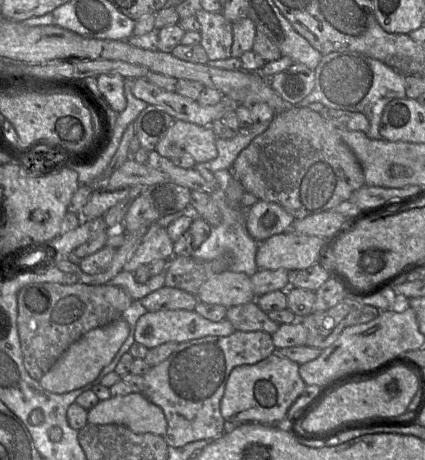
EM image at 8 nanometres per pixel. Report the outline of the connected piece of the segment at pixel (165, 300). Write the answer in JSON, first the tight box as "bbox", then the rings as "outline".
{"bbox":[139,285,199,312],"outline":[[[166,285],[151,292],[139,301],[149,312],[159,310],[194,311],[199,302],[195,295]]]}

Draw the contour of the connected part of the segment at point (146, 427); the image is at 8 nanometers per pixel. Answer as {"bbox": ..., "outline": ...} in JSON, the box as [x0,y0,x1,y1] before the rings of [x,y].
{"bbox":[88,393,167,436],"outline":[[[142,393],[101,400],[88,410],[89,424],[123,425],[136,433],[164,436],[167,421],[160,407],[150,402]]]}

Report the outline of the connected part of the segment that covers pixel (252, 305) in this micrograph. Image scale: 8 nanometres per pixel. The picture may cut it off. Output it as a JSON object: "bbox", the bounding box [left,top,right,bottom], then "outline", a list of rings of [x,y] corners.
{"bbox":[225,301,279,335],"outline":[[[255,301],[228,308],[225,319],[231,322],[236,331],[261,331],[272,335],[279,327]]]}

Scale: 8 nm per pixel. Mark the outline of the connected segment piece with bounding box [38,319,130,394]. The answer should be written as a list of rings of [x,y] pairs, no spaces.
[[[123,319],[85,333],[69,346],[50,370],[38,381],[45,390],[64,394],[79,389],[97,378],[99,373],[111,363],[129,335],[130,327]]]

